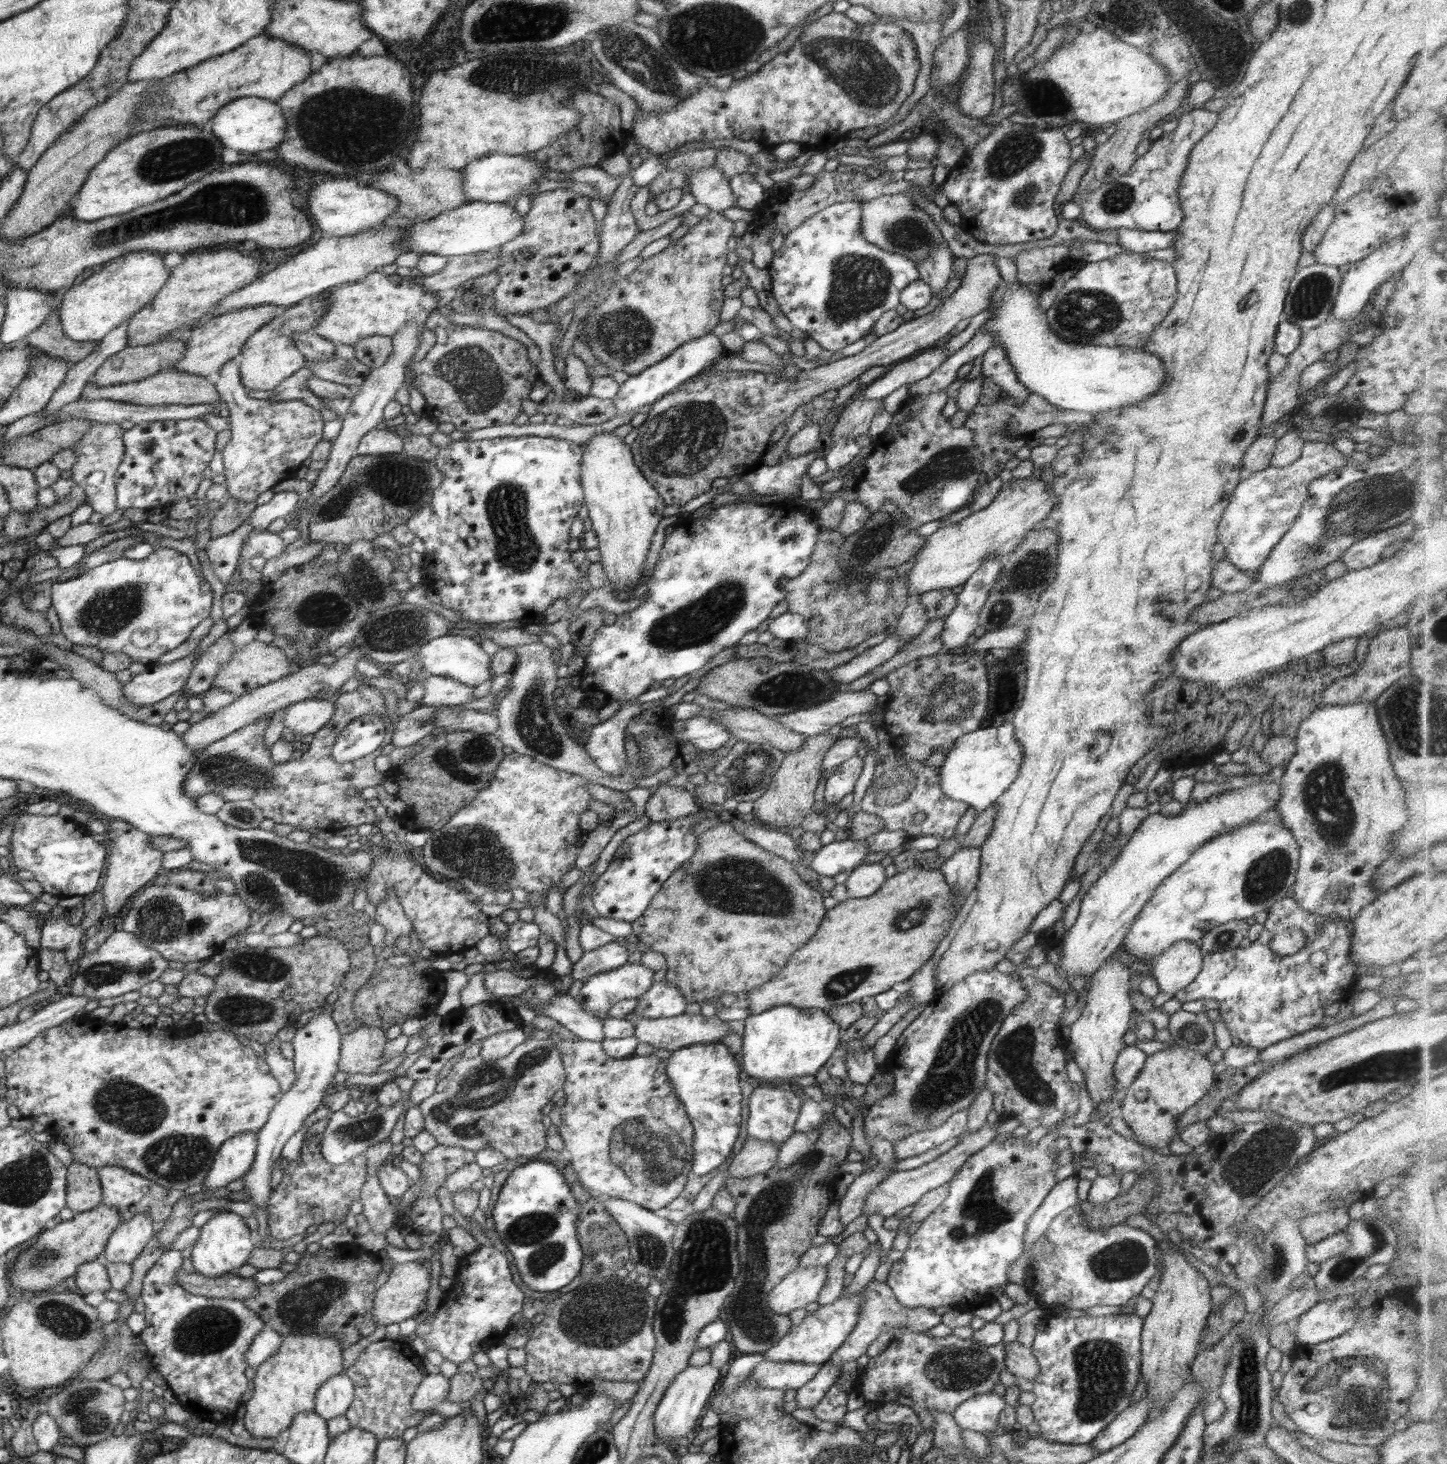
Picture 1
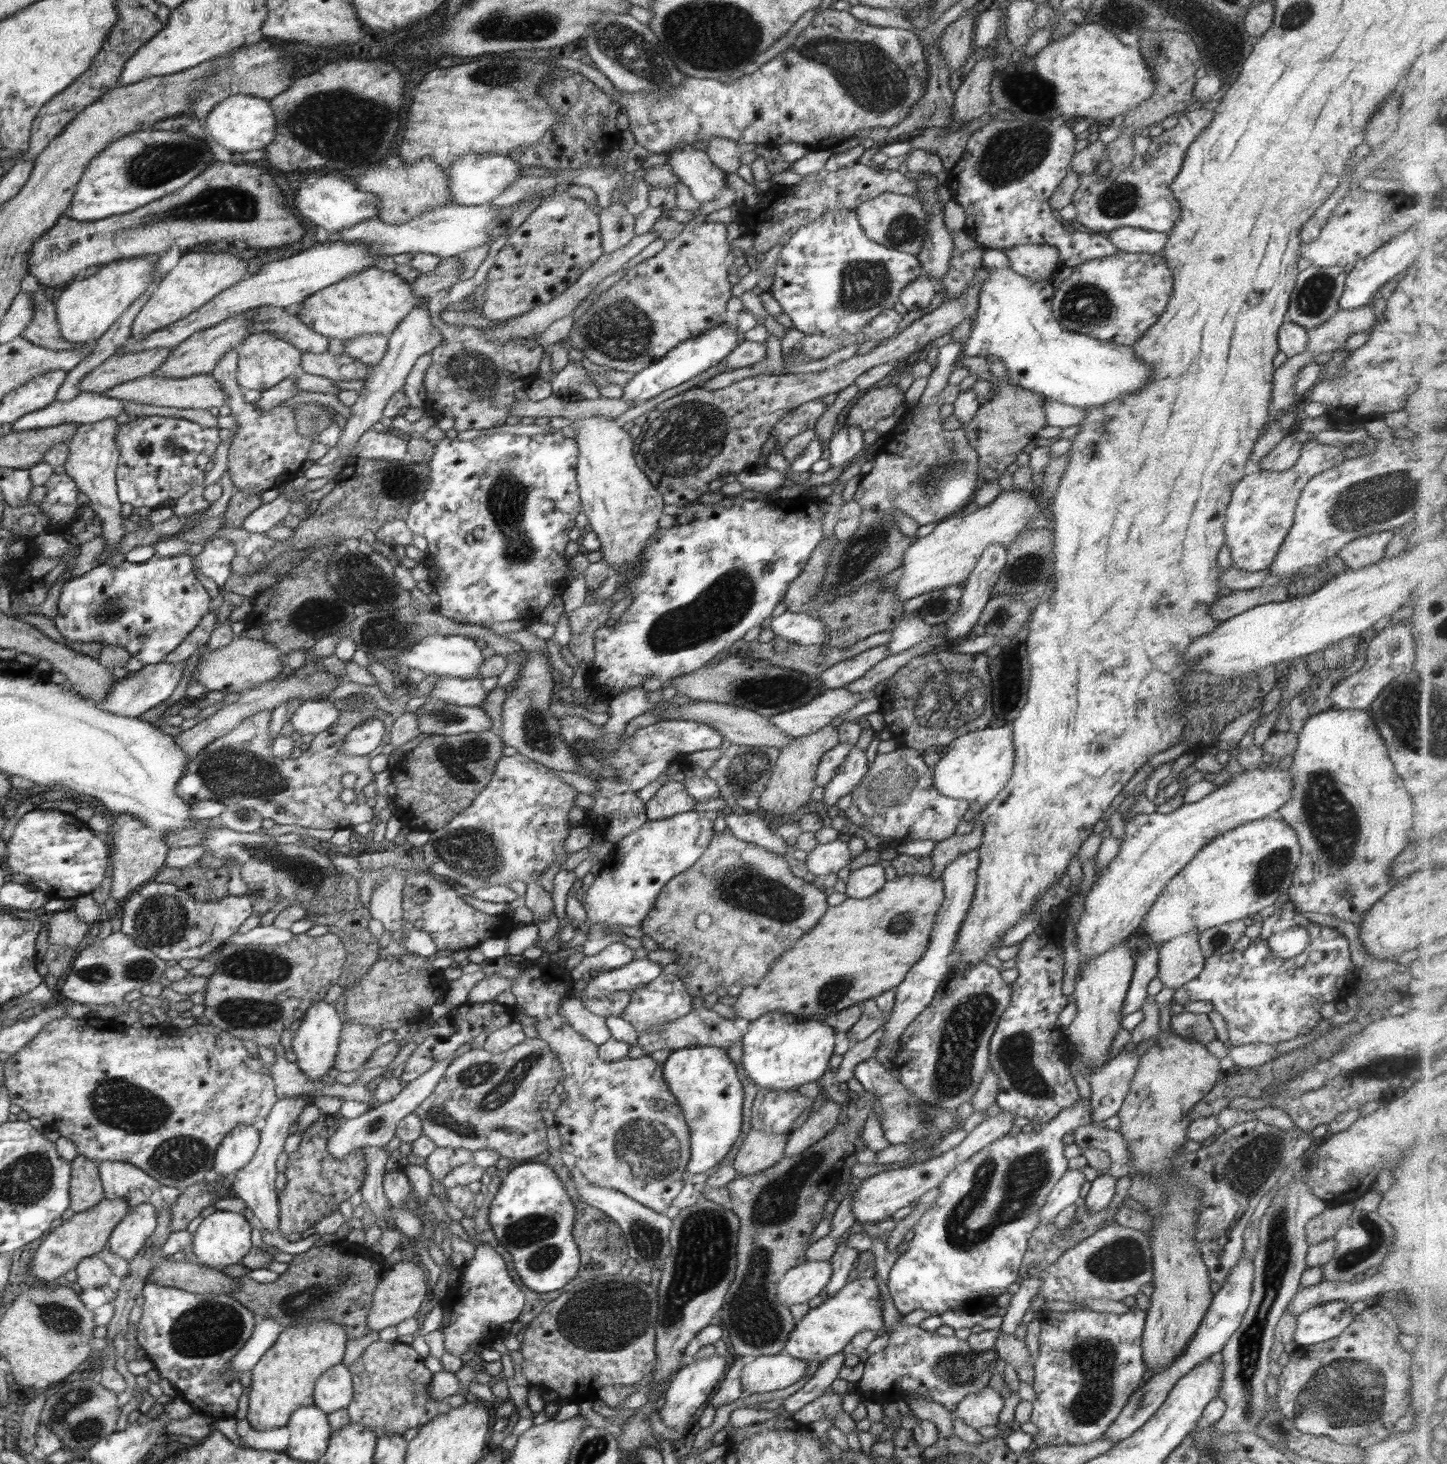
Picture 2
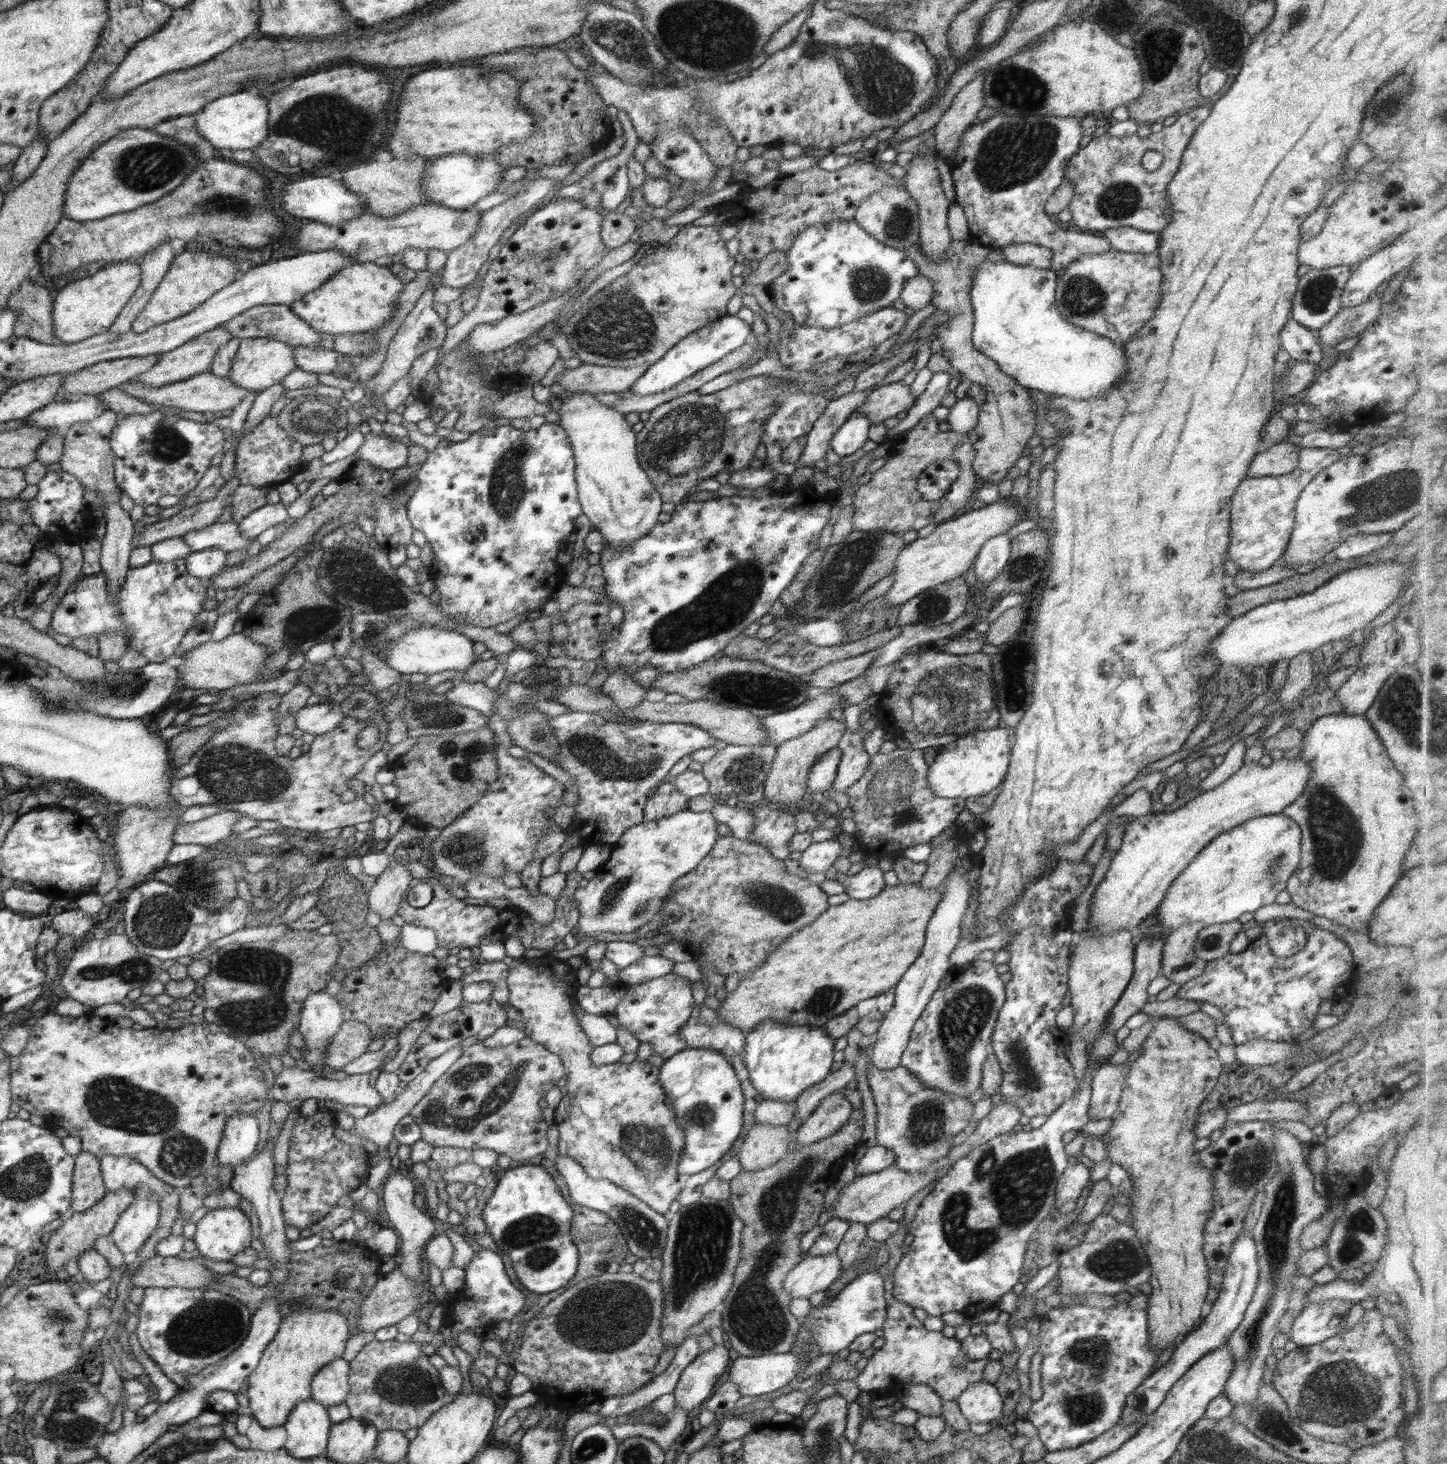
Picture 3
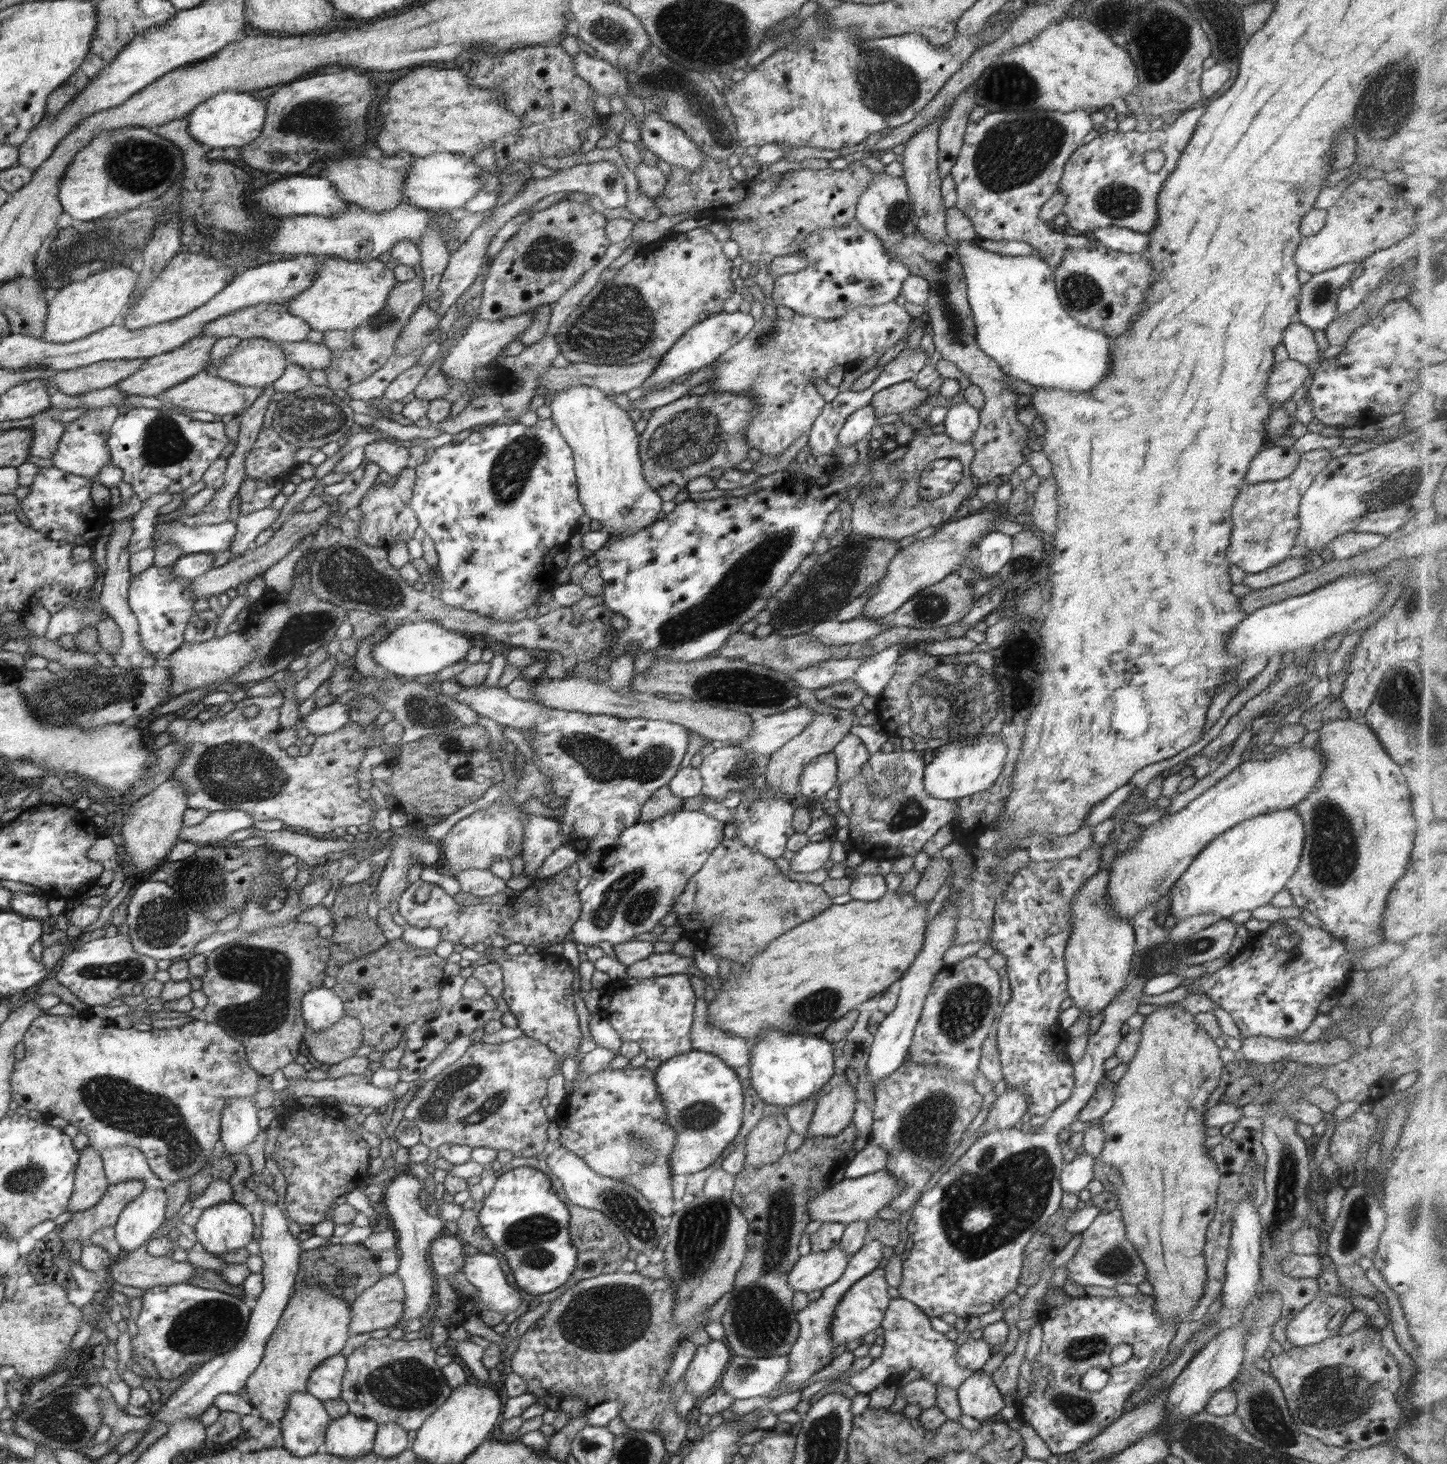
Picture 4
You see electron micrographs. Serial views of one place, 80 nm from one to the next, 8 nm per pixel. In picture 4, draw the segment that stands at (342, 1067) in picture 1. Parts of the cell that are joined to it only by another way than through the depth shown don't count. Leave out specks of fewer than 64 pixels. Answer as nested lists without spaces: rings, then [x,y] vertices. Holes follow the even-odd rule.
[[[342,1017],[326,1030],[312,1030],[306,1026],[305,1043],[316,1061],[336,1065],[346,1061],[365,1041],[363,1024],[358,1019]]]

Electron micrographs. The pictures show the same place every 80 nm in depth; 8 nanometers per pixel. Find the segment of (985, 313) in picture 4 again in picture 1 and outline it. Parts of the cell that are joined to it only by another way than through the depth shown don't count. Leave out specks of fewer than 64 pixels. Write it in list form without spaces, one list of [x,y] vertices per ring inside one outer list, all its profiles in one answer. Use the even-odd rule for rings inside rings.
[[[1015,282],[1008,287],[999,286],[991,296],[991,318],[977,333],[957,351],[954,351],[931,375],[909,385],[909,397],[926,396],[945,389],[957,380],[958,370],[983,355],[992,345],[1000,345],[1007,353],[1009,363],[1018,380],[1031,393],[1042,396],[1058,408],[1094,414],[1124,408],[1146,400],[1160,390],[1165,379],[1162,359],[1144,350],[1102,346],[1101,344],[1078,344],[1057,335],[1040,311],[1041,292],[1026,288]]]

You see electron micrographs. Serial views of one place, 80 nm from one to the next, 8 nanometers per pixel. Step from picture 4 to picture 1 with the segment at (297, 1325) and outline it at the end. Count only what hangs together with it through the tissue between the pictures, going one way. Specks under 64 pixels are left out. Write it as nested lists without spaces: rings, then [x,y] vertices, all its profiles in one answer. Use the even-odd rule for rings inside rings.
[[[331,1334],[284,1336],[279,1351],[256,1368],[254,1394],[246,1402],[246,1415],[242,1420],[250,1435],[261,1440],[276,1438],[278,1433],[290,1429],[298,1414],[315,1411],[317,1391],[344,1368],[340,1352],[341,1341]]]

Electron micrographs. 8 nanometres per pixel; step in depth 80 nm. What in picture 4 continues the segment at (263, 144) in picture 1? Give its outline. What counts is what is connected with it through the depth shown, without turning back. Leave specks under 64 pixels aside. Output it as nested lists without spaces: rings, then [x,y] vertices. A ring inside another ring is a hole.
[[[226,91],[206,100],[186,118],[190,134],[210,148],[240,148],[253,143],[264,131],[266,100],[258,100],[250,93]]]

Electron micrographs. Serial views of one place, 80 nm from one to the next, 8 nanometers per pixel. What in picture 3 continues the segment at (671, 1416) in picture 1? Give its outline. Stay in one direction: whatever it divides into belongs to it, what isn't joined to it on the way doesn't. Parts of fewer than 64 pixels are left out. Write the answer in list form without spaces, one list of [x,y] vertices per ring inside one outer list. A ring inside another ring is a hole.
[[[715,1345],[700,1354],[682,1370],[678,1384],[673,1390],[676,1408],[690,1410],[712,1400],[712,1390],[722,1378],[730,1362],[730,1350]]]

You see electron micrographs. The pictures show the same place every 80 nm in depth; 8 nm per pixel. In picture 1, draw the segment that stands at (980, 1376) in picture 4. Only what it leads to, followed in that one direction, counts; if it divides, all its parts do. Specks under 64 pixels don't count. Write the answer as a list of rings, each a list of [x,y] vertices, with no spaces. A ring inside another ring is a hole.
[[[987,1392],[962,1402],[952,1417],[960,1429],[986,1434],[999,1427],[1000,1414],[1006,1406],[1004,1397]]]

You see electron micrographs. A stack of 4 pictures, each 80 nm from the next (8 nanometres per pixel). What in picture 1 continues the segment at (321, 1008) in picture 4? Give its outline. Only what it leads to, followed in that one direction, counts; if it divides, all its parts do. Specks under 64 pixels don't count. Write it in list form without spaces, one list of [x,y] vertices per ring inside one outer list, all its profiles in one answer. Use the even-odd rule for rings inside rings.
[[[324,1009],[321,1014],[310,1019],[304,1027],[297,1028],[294,1038],[291,1040],[294,1047],[295,1082],[282,1096],[280,1102],[272,1110],[269,1120],[258,1135],[257,1159],[253,1162],[253,1167],[243,1176],[245,1189],[250,1194],[250,1204],[256,1205],[259,1209],[268,1214],[270,1187],[270,1171],[274,1166],[282,1147],[288,1138],[292,1138],[302,1126],[306,1119],[316,1108],[323,1104],[324,1096],[328,1087],[334,1084],[334,1075],[339,1071],[338,1060],[341,1057],[341,1045],[343,1037],[338,1030],[336,1021],[332,1019],[332,1014]]]

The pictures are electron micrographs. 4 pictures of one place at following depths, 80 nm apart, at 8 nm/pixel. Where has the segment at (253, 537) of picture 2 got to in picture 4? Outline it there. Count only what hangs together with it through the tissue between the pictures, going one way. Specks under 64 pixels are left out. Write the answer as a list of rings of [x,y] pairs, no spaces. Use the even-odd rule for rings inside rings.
[[[160,515],[155,520],[151,546],[172,543],[184,555],[216,553],[230,550],[236,535],[235,522],[224,522],[220,527],[194,528],[178,523],[173,515]]]

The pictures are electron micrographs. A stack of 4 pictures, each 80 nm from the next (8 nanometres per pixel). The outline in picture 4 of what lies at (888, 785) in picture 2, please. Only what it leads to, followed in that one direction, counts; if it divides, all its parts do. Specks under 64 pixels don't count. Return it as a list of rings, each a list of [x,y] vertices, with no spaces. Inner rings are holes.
[[[896,749],[869,755],[858,776],[838,784],[837,802],[849,818],[849,842],[864,859],[879,861],[914,856],[942,826],[950,824],[957,811],[957,800],[942,800],[926,792],[923,753]]]

